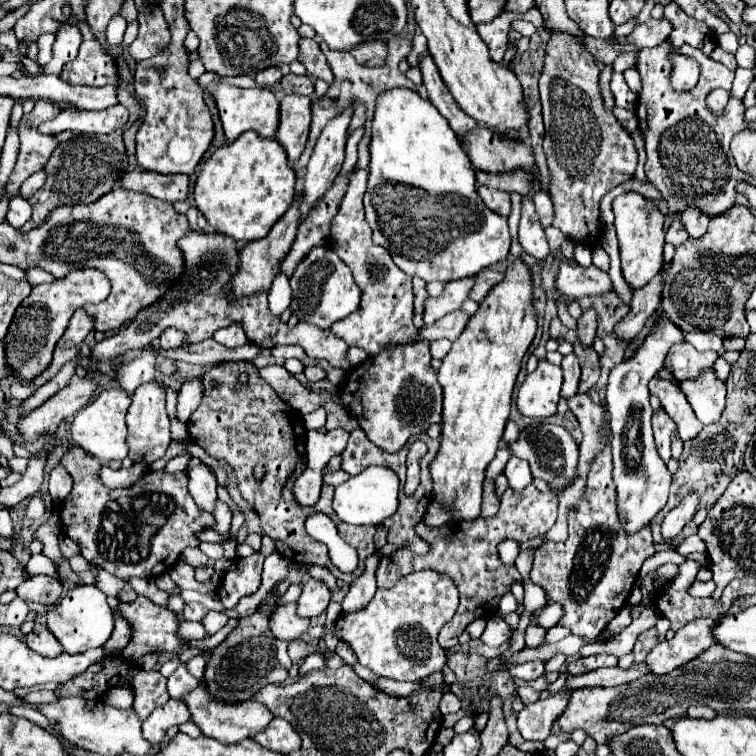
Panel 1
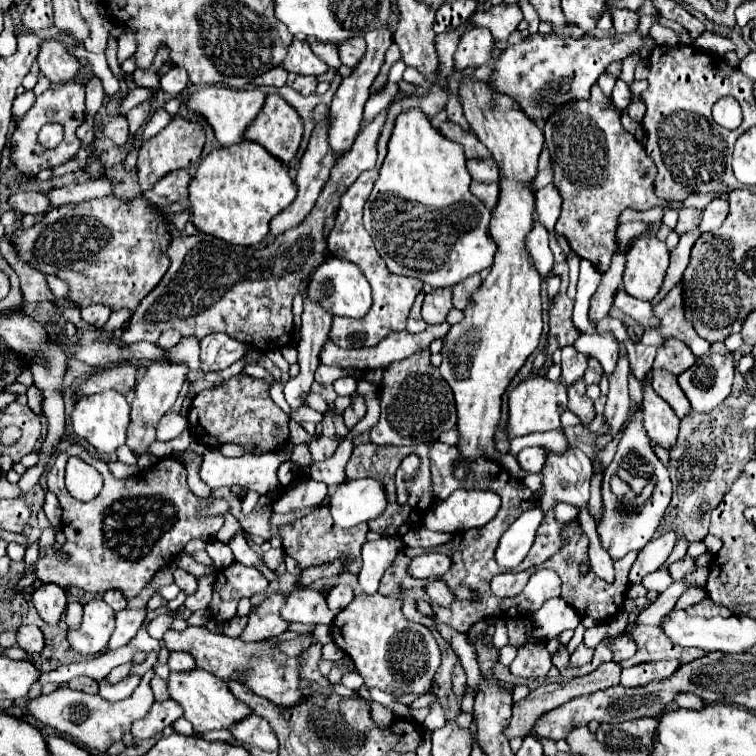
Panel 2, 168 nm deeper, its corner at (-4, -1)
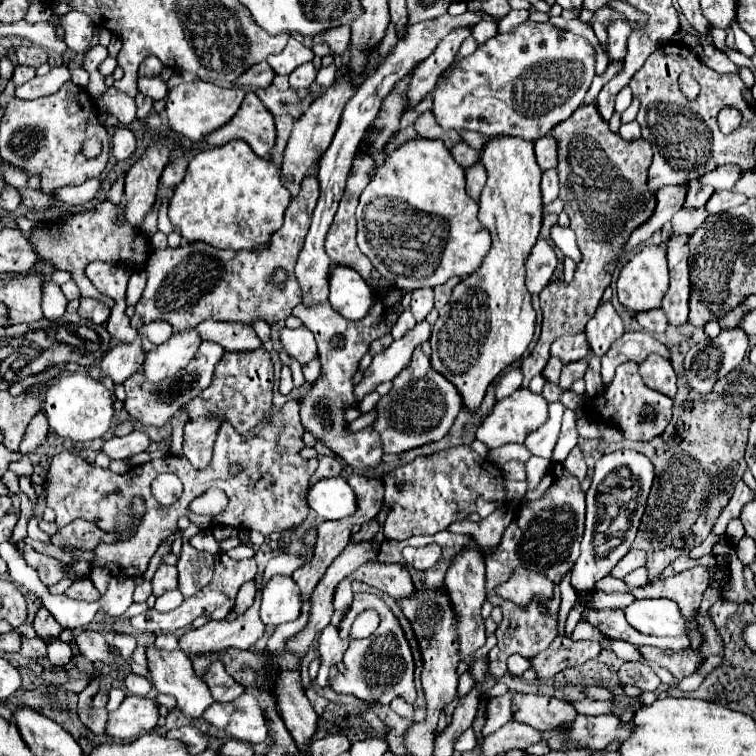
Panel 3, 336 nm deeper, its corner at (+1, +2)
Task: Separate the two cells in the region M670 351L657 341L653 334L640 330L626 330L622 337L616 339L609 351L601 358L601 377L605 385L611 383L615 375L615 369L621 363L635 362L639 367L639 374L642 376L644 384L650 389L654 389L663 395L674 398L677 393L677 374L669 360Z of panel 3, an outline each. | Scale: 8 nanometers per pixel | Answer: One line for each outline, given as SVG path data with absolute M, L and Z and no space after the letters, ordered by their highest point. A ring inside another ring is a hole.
M626 330L622 337L616 339L609 351L601 358L601 377L605 385L611 383L615 369L621 363L639 364L649 354L658 354L666 359L670 357L668 348L657 341L653 334L640 330Z
M649 354L638 364L644 384L663 395L674 398L677 393L677 374L671 361L658 354Z

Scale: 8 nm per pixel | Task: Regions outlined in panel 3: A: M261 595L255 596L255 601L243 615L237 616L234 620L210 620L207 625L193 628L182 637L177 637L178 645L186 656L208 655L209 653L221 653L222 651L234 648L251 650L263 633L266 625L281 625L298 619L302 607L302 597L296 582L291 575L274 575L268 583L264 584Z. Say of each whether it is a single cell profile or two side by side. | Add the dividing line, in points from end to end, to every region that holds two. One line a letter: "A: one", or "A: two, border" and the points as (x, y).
A: two, border (260, 595), (258, 613), (260, 620), (265, 625)

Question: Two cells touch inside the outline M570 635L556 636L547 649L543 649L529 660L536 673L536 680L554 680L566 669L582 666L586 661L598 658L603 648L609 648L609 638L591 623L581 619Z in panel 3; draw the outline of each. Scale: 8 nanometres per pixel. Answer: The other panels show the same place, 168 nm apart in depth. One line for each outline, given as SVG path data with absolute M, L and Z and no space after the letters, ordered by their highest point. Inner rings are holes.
M581 619L578 621L576 627L570 635L570 640L581 641L581 640L596 640L603 648L609 648L609 638L604 636L601 631L596 629L596 627L591 626L591 623Z
M564 635L556 636L547 649L529 660L536 673L536 680L554 680L566 669L582 666L586 661L598 658L603 646L596 640L570 640Z

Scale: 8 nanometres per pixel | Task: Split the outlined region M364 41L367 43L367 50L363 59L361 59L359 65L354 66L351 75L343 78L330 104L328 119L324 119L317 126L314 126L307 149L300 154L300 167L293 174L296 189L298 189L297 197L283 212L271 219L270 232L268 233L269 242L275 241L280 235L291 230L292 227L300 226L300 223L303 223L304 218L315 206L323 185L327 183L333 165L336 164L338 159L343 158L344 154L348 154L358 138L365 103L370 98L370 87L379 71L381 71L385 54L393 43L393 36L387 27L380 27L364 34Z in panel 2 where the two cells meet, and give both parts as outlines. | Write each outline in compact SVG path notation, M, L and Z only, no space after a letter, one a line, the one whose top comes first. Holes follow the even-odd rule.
M380 27L364 34L364 41L367 43L367 50L363 55L363 59L361 59L359 65L354 66L354 71L351 75L343 78L330 104L327 143L331 147L331 151L333 151L335 161L343 158L344 154L348 154L348 151L351 150L353 143L358 138L365 103L370 98L370 87L378 76L379 71L381 71L385 54L391 43L393 43L393 36L387 27Z
M324 119L317 126L314 126L307 149L300 154L300 167L293 174L296 189L298 189L297 197L283 212L271 219L270 232L268 233L269 242L275 241L280 235L291 230L292 227L300 226L300 223L303 223L304 218L308 216L312 207L315 206L323 185L329 179L331 169L333 169L336 161L333 151L331 151L331 147L327 143L328 123L330 123L330 119Z

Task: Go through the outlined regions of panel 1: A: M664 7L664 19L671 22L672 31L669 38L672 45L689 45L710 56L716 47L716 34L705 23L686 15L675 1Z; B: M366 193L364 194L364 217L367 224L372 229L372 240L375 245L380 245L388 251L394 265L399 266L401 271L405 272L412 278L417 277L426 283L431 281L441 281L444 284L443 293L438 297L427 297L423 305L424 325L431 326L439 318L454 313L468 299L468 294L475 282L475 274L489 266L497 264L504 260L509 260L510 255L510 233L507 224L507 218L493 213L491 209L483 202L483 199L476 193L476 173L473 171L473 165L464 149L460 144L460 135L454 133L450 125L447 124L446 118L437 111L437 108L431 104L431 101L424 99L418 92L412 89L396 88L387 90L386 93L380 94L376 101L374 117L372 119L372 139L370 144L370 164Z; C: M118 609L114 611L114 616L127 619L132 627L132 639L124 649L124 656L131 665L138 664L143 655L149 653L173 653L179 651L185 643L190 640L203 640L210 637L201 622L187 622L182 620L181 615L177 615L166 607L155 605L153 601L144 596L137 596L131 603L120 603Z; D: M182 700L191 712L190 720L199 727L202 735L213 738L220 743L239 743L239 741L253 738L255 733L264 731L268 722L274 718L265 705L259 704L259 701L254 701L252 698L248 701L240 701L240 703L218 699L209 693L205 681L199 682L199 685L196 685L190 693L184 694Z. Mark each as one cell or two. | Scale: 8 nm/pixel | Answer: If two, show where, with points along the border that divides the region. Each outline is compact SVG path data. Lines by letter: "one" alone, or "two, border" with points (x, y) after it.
A: one
B: two, border (473, 277), (467, 276), (443, 283)
C: two, border (182, 620), (178, 624), (177, 633), (188, 640)
D: one

